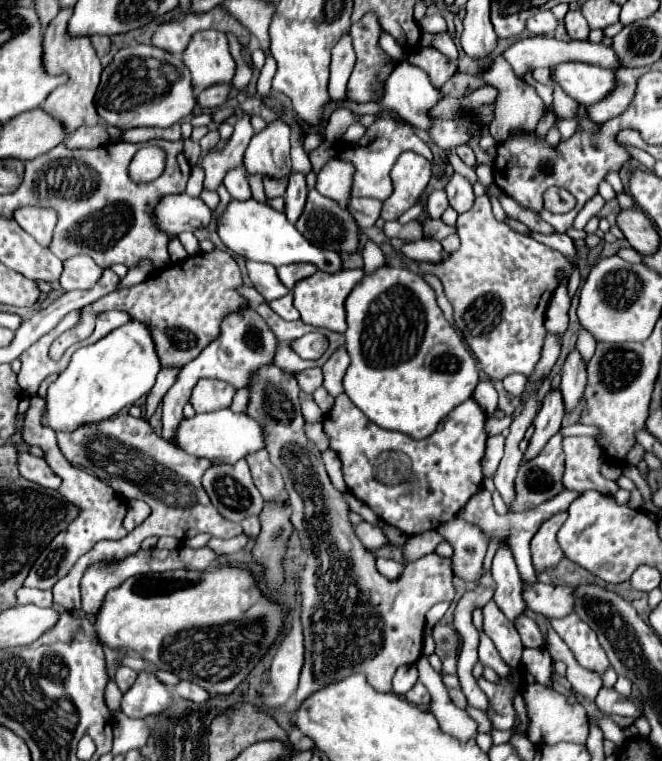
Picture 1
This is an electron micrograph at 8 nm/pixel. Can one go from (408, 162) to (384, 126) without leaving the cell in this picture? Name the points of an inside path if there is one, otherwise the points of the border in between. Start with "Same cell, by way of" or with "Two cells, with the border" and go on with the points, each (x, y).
Two cells, with the border (382, 202), (393, 193), (390, 172), (397, 159), (401, 156), (401, 153), (414, 151), (425, 157), (425, 159), (433, 161)

